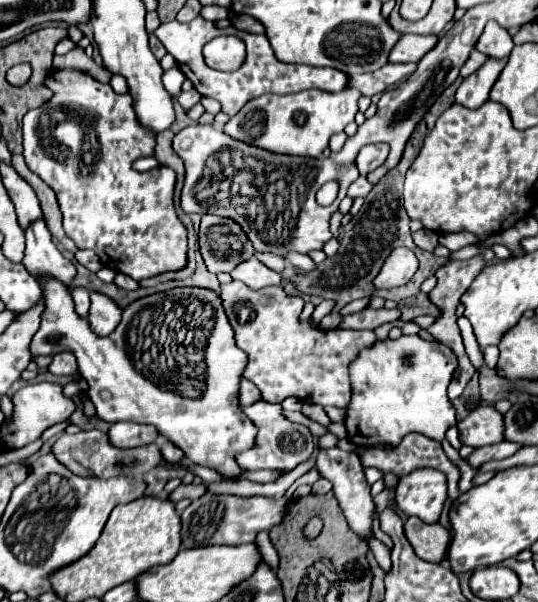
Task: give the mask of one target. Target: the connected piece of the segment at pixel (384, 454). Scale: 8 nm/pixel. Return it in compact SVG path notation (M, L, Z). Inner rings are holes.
M408 434L400 446L392 448L392 450L380 450L380 448L372 448L372 450L364 450L360 454L360 462L364 466L376 466L378 470L382 470L384 474L394 474L398 478L418 470L418 468L436 468L440 472L446 474L448 478L448 496L452 502L456 502L456 498L460 496L460 490L458 490L458 478L460 478L460 472L458 468L448 460L448 456L444 454L442 450L442 444L440 442L434 442L434 440L428 440L426 436L420 436L420 434Z

